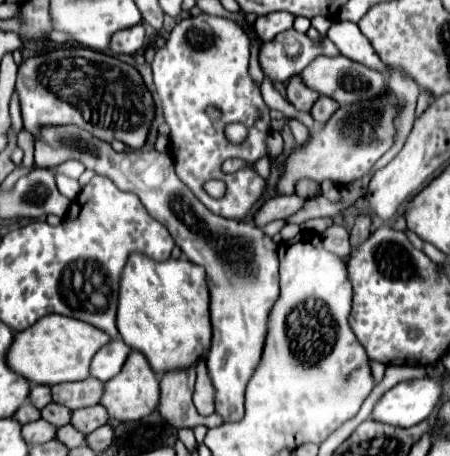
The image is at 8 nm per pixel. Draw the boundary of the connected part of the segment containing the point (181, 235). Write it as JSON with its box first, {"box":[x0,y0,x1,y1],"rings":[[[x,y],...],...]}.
{"box":[35,126,279,422],"rings":[[[73,126],[45,128],[35,140],[35,168],[55,168],[69,158],[79,158],[89,170],[111,178],[121,190],[137,194],[147,212],[169,230],[185,256],[205,268],[213,326],[207,370],[215,388],[215,412],[225,422],[241,420],[245,388],[261,364],[269,312],[279,298],[277,244],[249,220],[229,220],[207,210],[179,180],[169,154],[157,150],[115,152],[109,142],[95,140],[89,132]]]}

